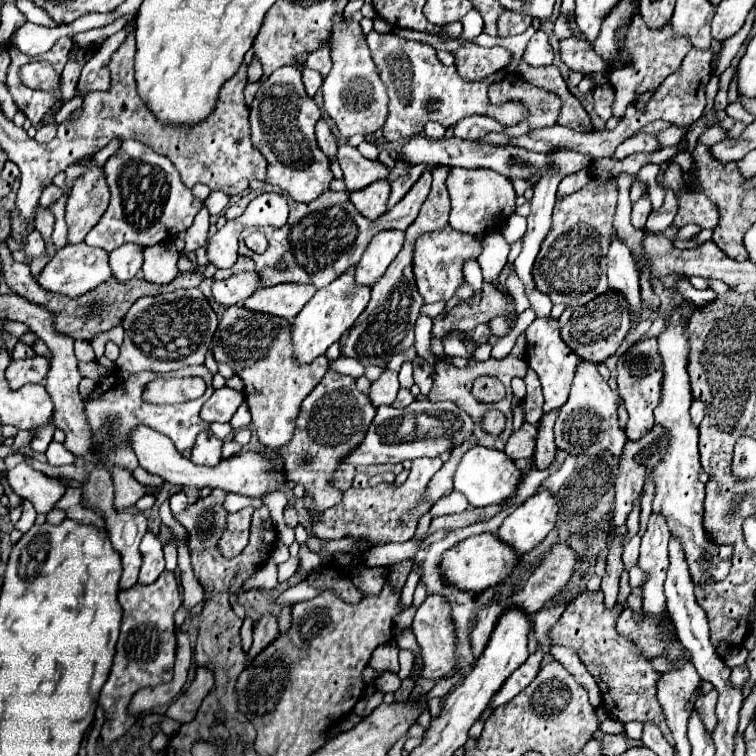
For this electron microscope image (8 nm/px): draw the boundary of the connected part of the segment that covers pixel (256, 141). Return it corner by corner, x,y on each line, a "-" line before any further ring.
284,66
272,72
256,92
250,110
252,144
268,162
268,174
264,182
280,186
296,202
310,202
318,198
328,190
328,184
334,178
328,156
316,144
314,126
320,116
320,108
310,96
306,96
300,70
294,66

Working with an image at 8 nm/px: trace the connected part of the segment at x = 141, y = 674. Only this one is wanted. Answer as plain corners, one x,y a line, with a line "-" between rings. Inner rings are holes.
162,572
162,576
150,584
120,592
118,602
124,610
120,640
116,644
114,666
110,676
100,692
98,706
104,710
104,724
102,724
102,742
106,748
120,736
124,736
140,718
140,714
130,714
128,706
132,696
146,686
158,686
172,680
174,668
174,654
176,654
176,626
174,626
174,612
180,608
180,590
174,578
174,572

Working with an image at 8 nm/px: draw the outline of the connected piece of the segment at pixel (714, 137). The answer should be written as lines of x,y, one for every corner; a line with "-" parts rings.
714,124
712,128
708,128
708,130
704,130
702,134
700,134
700,138
698,138
698,144
706,144
706,146
714,146
716,142
722,142
726,138
726,132
718,126
718,124

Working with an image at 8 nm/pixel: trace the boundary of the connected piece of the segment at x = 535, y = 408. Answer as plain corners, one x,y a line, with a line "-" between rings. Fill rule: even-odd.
528,372
524,380
526,380
528,384
534,384
534,386
528,386
528,392
526,392
526,398
524,398
524,414
526,414
526,422
538,424
540,418
542,418
542,404
544,404
540,380
538,380
538,376
536,376
534,372

